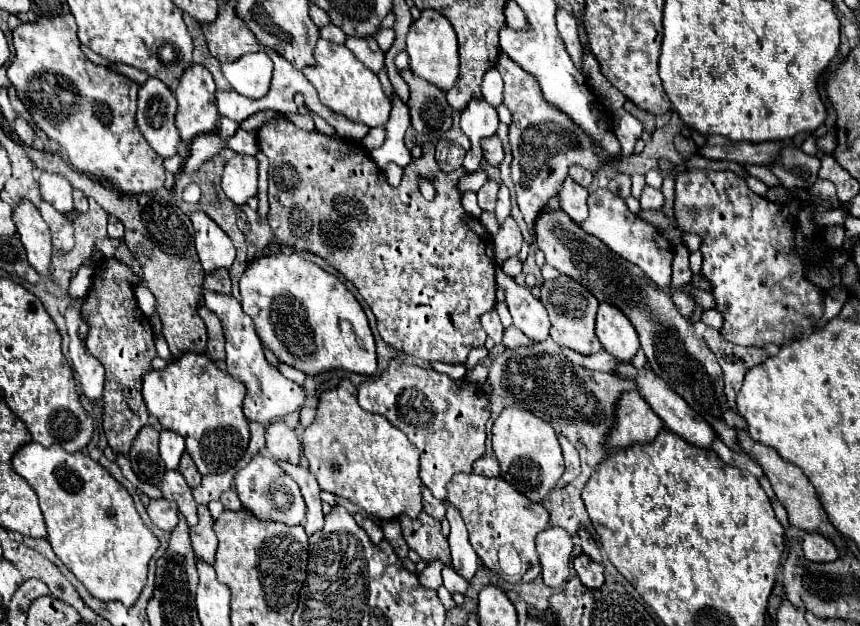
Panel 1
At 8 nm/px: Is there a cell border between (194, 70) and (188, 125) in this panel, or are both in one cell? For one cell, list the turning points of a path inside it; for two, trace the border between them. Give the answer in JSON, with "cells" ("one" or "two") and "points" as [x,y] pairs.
{"cells":"one","points":[[195,110]]}

